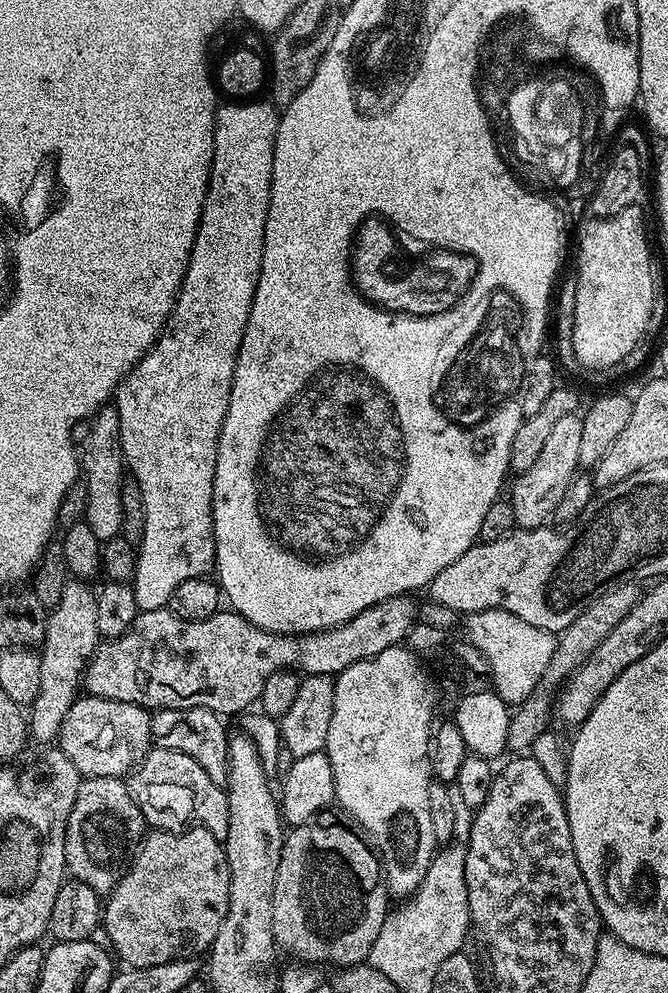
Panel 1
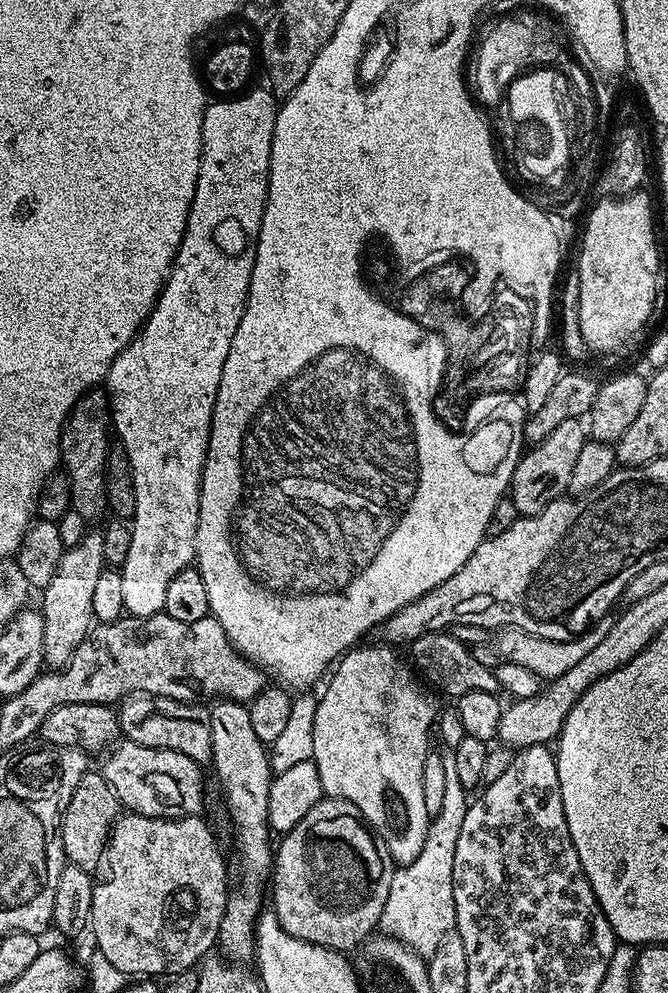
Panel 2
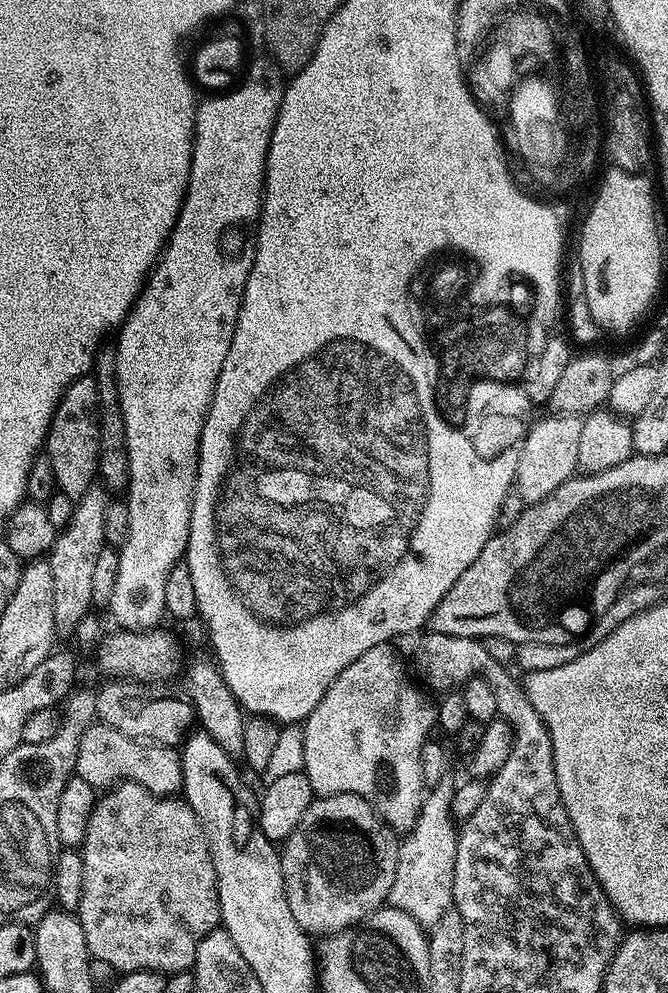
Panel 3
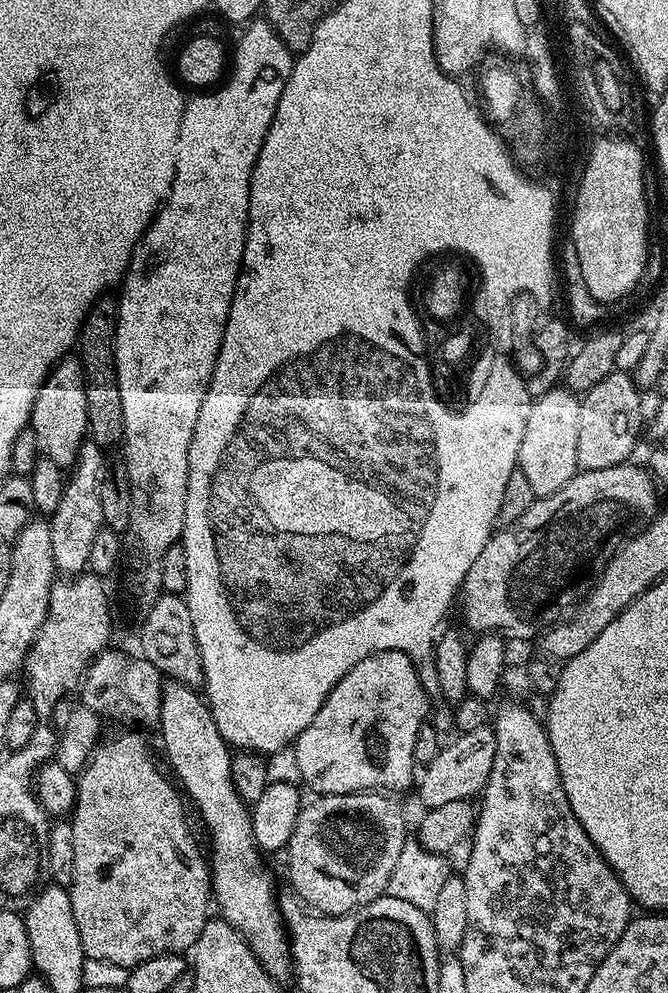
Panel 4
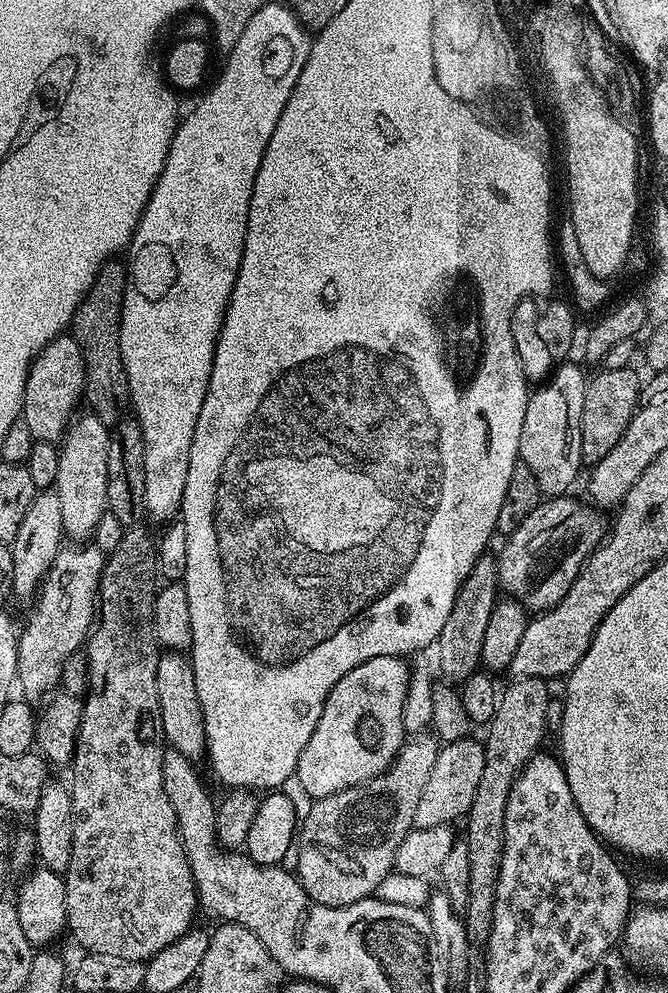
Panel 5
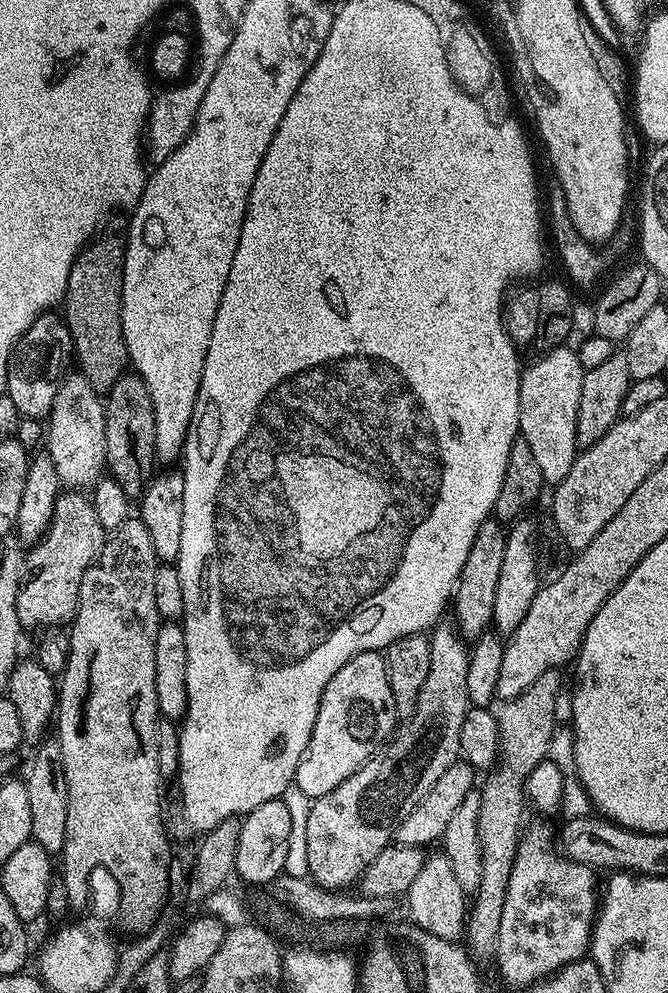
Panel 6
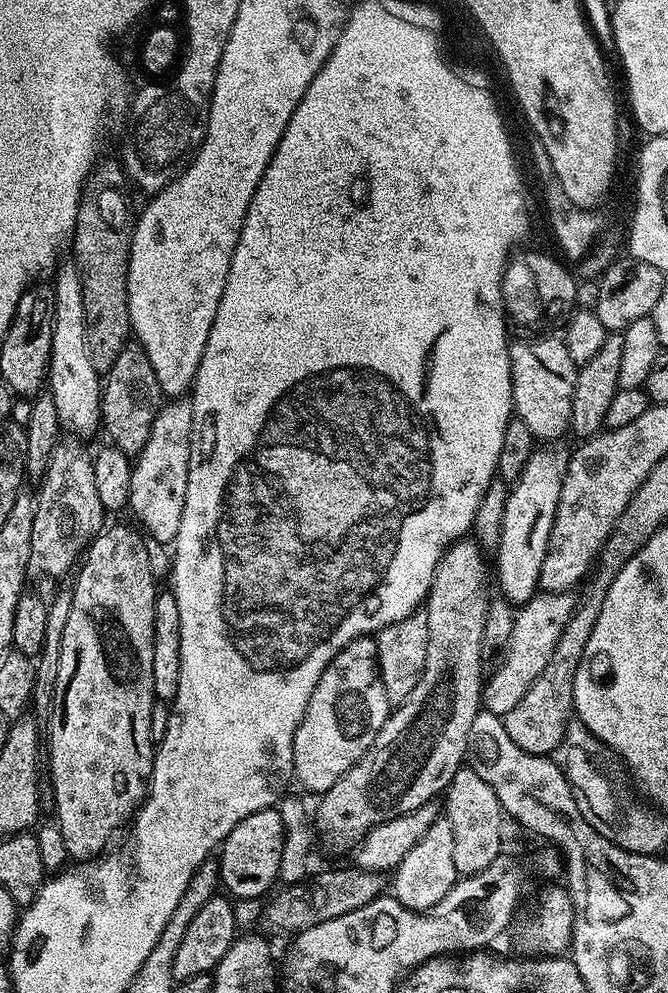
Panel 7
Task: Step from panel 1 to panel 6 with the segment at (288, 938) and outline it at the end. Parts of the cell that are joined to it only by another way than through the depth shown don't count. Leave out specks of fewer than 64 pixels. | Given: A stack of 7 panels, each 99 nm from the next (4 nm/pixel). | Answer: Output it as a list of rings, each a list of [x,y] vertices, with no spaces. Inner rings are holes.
[[[441,622],[431,629],[429,639],[430,650],[430,670],[427,671],[426,682],[423,683],[421,693],[418,694],[417,705],[410,715],[403,717],[397,723],[395,732],[380,745],[380,749],[368,759],[362,767],[354,774],[350,774],[350,778],[346,778],[346,782],[342,782],[342,786],[334,786],[334,790],[330,790],[330,794],[322,794],[315,797],[310,806],[310,819],[306,821],[306,858],[308,859],[308,876],[322,888],[331,890],[344,890],[347,884],[355,885],[359,881],[363,872],[374,862],[374,858],[382,853],[382,850],[393,843],[396,835],[396,827],[402,822],[402,818],[406,818],[406,814],[410,814],[410,810],[414,810],[414,806],[418,806],[418,802],[422,802],[422,798],[426,798],[426,794],[430,794],[430,786],[434,786],[434,782],[438,782],[438,778],[442,778],[442,774],[446,774],[446,770],[450,770],[450,766],[457,763],[460,756],[460,731],[462,730],[462,722],[468,717],[470,705],[468,703],[468,691],[466,690],[466,670],[468,669],[468,653],[469,645],[463,636],[451,623]]]

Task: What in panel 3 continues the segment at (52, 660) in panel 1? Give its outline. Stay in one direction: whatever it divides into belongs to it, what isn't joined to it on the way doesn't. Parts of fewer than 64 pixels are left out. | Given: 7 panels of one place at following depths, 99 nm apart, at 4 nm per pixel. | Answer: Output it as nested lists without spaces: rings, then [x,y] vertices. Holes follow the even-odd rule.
[[[93,486],[75,501],[72,517],[64,528],[56,533],[56,541],[46,559],[50,574],[54,574],[54,622],[57,629],[73,629],[84,618],[92,604],[93,571],[98,554],[104,549],[104,516],[110,496],[103,487]]]

